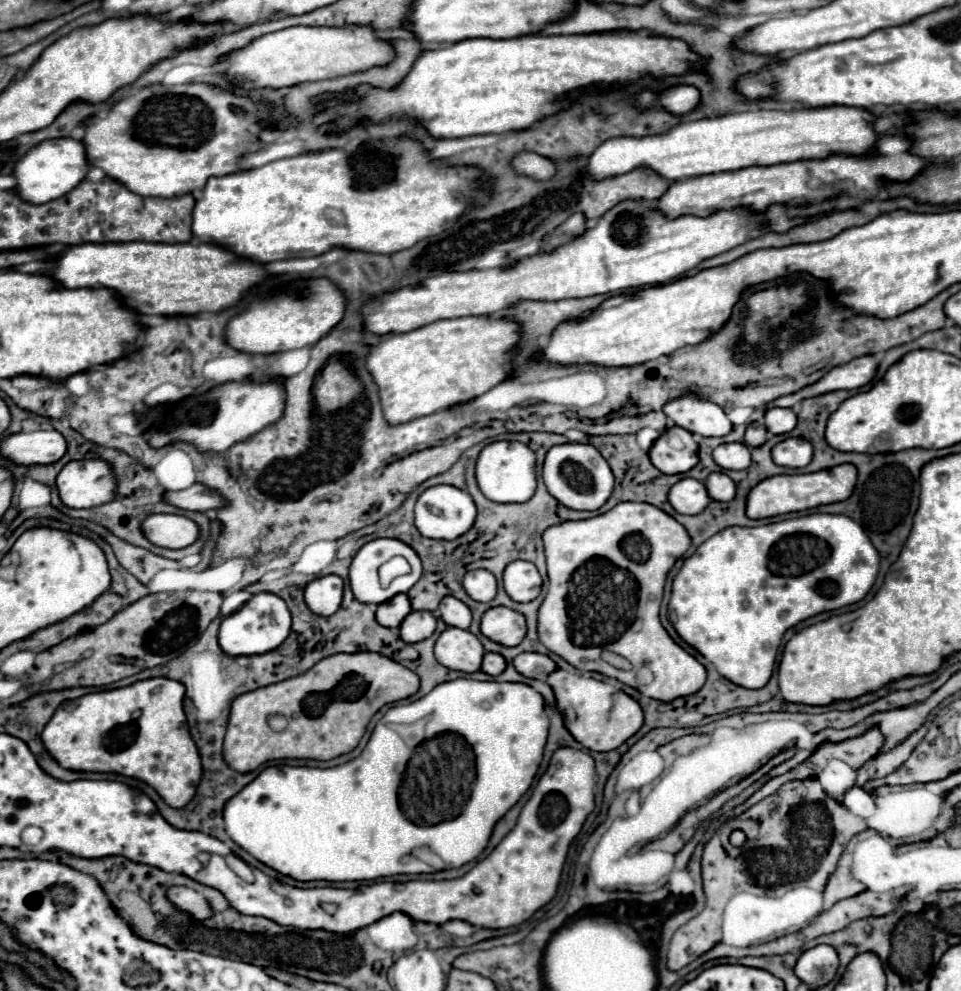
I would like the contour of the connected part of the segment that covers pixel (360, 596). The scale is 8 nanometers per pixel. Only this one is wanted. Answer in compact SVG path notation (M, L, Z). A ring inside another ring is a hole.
M373 539L373 541L365 543L365 545L357 551L357 555L353 557L353 563L351 563L351 569L349 569L349 583L351 583L351 589L353 589L355 599L361 601L361 603L377 603L377 605L389 601L393 595L407 593L407 591L419 581L419 577L421 577L421 559L419 559L419 555L417 555L407 543L403 543L403 541L399 541L399 539ZM397 555L401 555L401 557L405 557L405 559L409 561L411 573L409 573L407 577L395 579L387 589L383 589L381 583L379 583L379 573L377 573L377 571L379 571L379 567L381 567L385 561L389 561L391 557L397 557Z

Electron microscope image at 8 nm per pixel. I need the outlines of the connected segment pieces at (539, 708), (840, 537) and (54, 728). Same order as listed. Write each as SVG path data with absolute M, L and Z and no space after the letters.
M455 679L449 683L441 683L441 687L435 687L429 695L425 695L423 699L419 699L409 705L397 705L391 707L381 720L375 725L371 739L365 747L365 751L339 767L331 767L331 769L317 769L317 767L307 766L289 766L279 765L279 767L265 767L249 785L243 787L243 791L239 791L237 795L233 795L223 809L223 819L225 819L225 831L227 835L239 845L243 847L247 853L251 853L255 859L259 859L261 863L265 863L267 867L293 877L297 881L371 881L371 879L379 879L379 877L389 877L389 875L399 875L399 873L435 873L431 865L427 865L425 861L421 861L419 857L413 855L415 849L431 849L435 855L439 855L443 859L443 867L447 869L455 869L461 867L473 859L477 859L481 855L481 851L487 847L489 837L493 833L495 823L527 793L527 789L531 787L537 769L541 765L543 759L543 749L545 749L545 741L547 741L547 731L549 731L549 719L545 715L545 701L541 699L541 695L537 691L533 691L529 685L525 683L513 682L496 682L496 681L471 681L471 679Z
M813 513L761 527L727 527L697 547L673 579L669 621L679 637L697 649L731 683L765 687L773 673L783 633L817 613L861 601L875 583L879 553L865 531L847 515Z
M167 677L97 691L61 703L41 739L51 757L71 771L119 773L149 783L167 805L187 805L201 781L201 759L183 713L185 687Z

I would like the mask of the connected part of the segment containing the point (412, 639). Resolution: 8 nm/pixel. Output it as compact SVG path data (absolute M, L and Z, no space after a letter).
M413 611L403 619L399 627L399 637L405 643L419 643L431 637L435 627L437 627L437 619L429 611Z

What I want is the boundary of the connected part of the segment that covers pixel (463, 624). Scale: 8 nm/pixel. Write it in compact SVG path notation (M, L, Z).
M445 597L439 605L439 617L449 625L449 627L459 627L459 629L469 629L471 623L471 611L469 607L455 599L455 597Z

